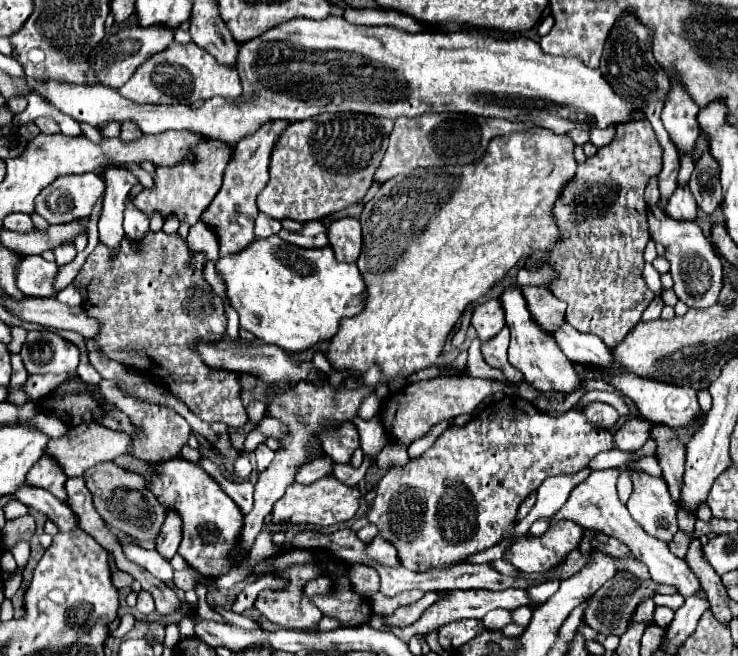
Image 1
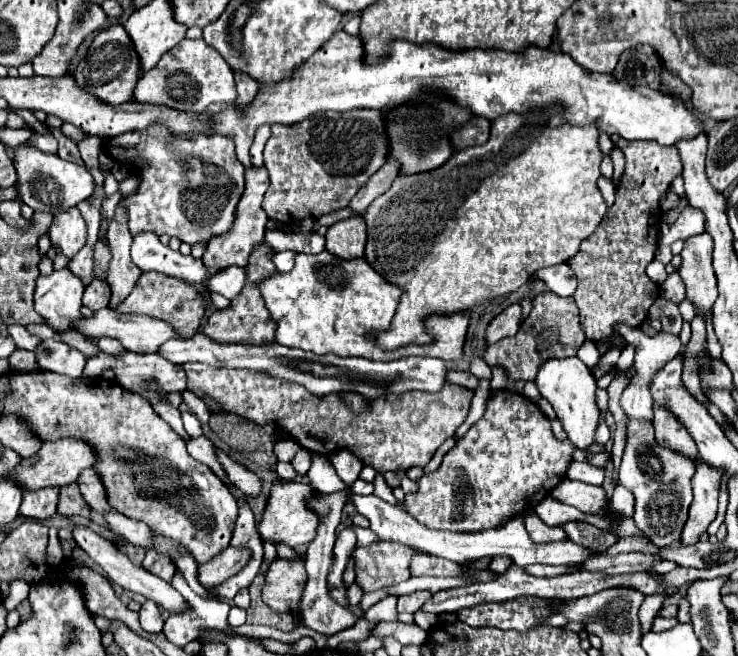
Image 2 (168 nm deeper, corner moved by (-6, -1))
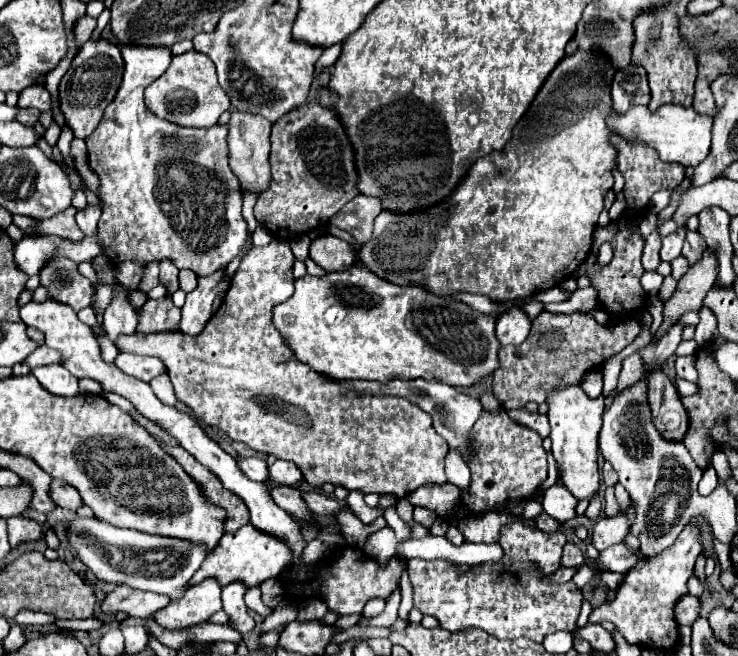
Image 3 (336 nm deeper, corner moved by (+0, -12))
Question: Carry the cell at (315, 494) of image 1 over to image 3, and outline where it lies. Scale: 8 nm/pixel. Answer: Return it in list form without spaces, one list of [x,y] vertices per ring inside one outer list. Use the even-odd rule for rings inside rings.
[[[246,524],[238,532],[224,534],[220,538],[218,546],[204,560],[204,564],[200,566],[200,572],[196,572],[196,576],[192,576],[188,586],[200,584],[206,578],[214,578],[214,580],[218,580],[218,584],[222,588],[232,582],[240,582],[248,590],[248,588],[260,586],[268,578],[278,576],[286,568],[290,556],[292,556],[290,548],[288,548],[288,544],[284,544],[284,540],[276,540],[274,536],[264,536],[264,532],[256,532],[256,528]]]

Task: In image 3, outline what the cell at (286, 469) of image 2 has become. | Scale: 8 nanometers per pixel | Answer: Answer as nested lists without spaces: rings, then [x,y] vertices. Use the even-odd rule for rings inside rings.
[[[236,456],[238,468],[244,472],[244,476],[248,476],[254,482],[264,482],[268,476],[268,464],[266,460],[260,458],[244,458],[244,456]]]

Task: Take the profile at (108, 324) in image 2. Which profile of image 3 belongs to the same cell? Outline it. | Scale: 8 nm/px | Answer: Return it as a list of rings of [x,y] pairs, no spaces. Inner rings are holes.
[[[272,240],[264,248],[252,248],[242,258],[222,300],[224,304],[220,304],[200,336],[184,336],[182,332],[152,336],[132,334],[120,336],[116,346],[124,352],[160,358],[168,368],[176,398],[190,406],[198,420],[220,428],[232,440],[240,440],[258,452],[294,462],[304,480],[314,488],[330,482],[334,486],[344,486],[346,490],[360,490],[362,494],[390,494],[406,498],[420,486],[446,484],[448,478],[444,472],[444,460],[448,444],[444,444],[444,438],[436,434],[432,418],[422,408],[400,396],[362,394],[356,388],[344,388],[308,364],[296,360],[286,338],[272,322],[272,308],[286,302],[294,292],[292,266],[294,256],[286,240]]]

